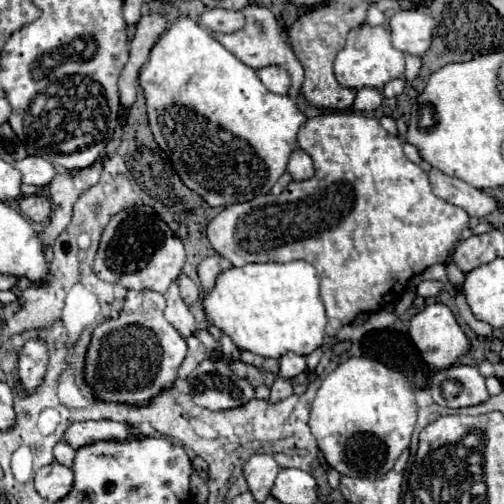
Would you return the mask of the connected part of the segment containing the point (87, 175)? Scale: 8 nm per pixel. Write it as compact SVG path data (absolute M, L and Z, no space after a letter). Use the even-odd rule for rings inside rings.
M94 165L80 171L60 171L54 181L50 183L50 199L54 205L52 219L44 225L44 229L38 233L42 249L48 249L56 243L58 235L66 231L66 227L72 221L72 207L76 199L88 191L88 187L94 187L98 183L102 165Z

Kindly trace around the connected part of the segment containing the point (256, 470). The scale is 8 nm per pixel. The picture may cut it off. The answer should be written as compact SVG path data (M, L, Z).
M252 455L244 463L244 477L246 483L258 503L264 503L264 499L270 495L270 489L278 477L280 465L274 461L272 455Z

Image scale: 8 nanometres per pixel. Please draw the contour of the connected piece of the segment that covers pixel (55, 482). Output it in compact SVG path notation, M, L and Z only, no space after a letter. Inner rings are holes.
M50 463L40 471L36 471L34 475L34 487L38 495L50 503L62 499L72 489L72 483L74 483L72 469L60 463Z

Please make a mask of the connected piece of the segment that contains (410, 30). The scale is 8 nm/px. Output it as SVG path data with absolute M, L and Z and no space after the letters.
M398 11L390 19L392 45L402 53L418 57L422 57L424 51L428 51L428 47L432 45L434 29L436 21L420 11Z

